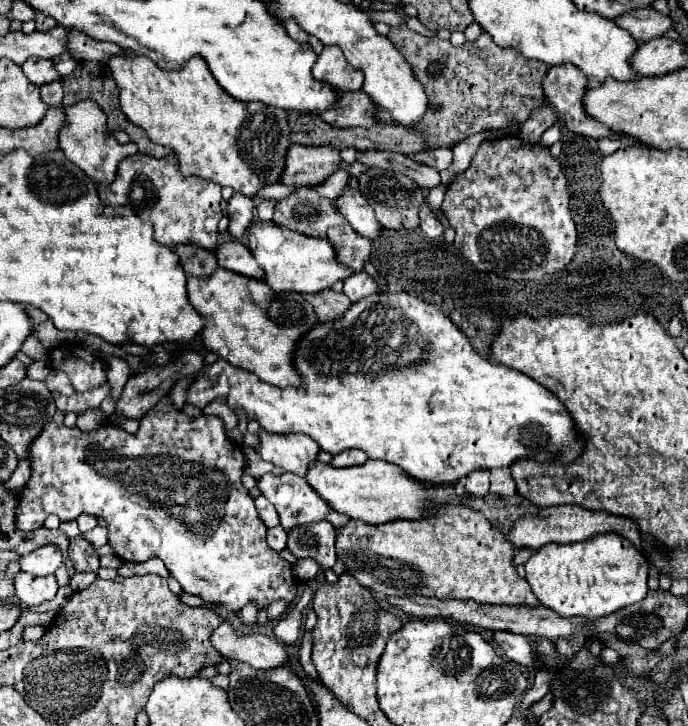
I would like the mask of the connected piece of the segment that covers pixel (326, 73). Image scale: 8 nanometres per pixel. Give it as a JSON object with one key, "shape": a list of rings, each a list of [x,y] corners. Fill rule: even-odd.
{"shape":[[[339,46],[323,48],[313,64],[313,78],[329,84],[335,92],[357,92],[363,86],[363,74],[347,64]]]}

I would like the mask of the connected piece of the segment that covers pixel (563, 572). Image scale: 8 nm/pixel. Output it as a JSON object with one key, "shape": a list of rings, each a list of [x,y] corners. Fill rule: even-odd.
{"shape":[[[595,534],[583,542],[547,544],[525,564],[525,580],[537,600],[565,618],[583,616],[595,620],[643,600],[647,594],[649,564],[645,556],[615,534]]]}

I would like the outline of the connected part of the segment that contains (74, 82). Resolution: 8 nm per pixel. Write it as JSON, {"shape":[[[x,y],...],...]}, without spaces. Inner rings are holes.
{"shape":[[[77,62],[75,70],[73,70],[71,74],[67,74],[65,78],[61,78],[61,82],[63,82],[63,88],[65,88],[65,96],[63,96],[63,106],[65,106],[65,108],[77,104],[79,100],[93,100],[93,102],[97,102],[97,106],[105,112],[109,132],[117,132],[117,130],[127,132],[127,134],[131,136],[131,142],[135,142],[135,144],[139,146],[139,152],[141,152],[141,154],[149,154],[149,156],[155,156],[155,158],[163,158],[163,156],[167,156],[167,154],[171,152],[169,148],[163,148],[163,146],[153,144],[141,128],[133,126],[133,124],[125,118],[121,106],[119,106],[119,90],[117,90],[117,84],[115,84],[115,80],[113,80],[107,64]]]}

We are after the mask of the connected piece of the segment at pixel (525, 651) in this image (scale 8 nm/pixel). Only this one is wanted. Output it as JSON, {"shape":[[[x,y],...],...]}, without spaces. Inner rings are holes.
{"shape":[[[497,632],[495,634],[495,644],[497,648],[501,648],[501,654],[513,662],[519,662],[523,666],[533,666],[535,664],[535,648],[533,648],[533,640],[521,636],[521,634],[513,634],[513,632]]]}

